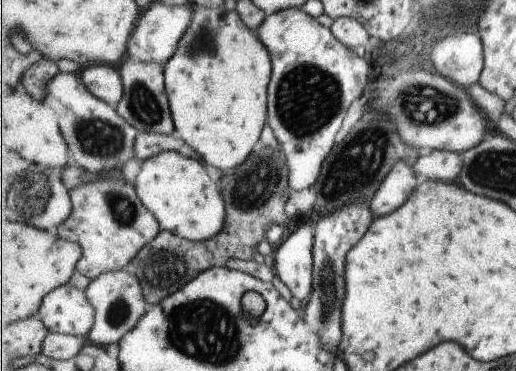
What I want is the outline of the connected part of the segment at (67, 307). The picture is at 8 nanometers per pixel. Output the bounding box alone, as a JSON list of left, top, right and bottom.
[38,283,96,338]

